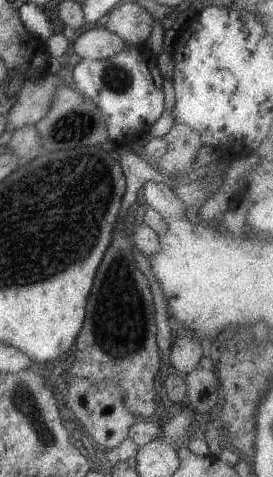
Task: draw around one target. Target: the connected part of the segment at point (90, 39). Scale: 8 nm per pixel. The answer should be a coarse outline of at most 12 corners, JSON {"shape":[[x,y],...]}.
{"shape":[[104,26],[84,31],[74,43],[81,58],[100,61],[128,46]]}

